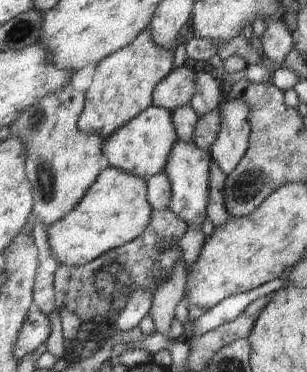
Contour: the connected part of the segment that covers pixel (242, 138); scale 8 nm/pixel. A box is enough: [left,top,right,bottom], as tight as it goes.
[209,89,249,176]

